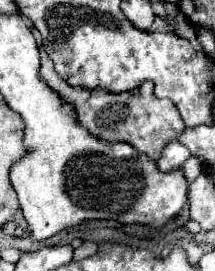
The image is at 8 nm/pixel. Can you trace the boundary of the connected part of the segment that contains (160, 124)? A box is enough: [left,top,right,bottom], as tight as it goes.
[39,48,185,160]

